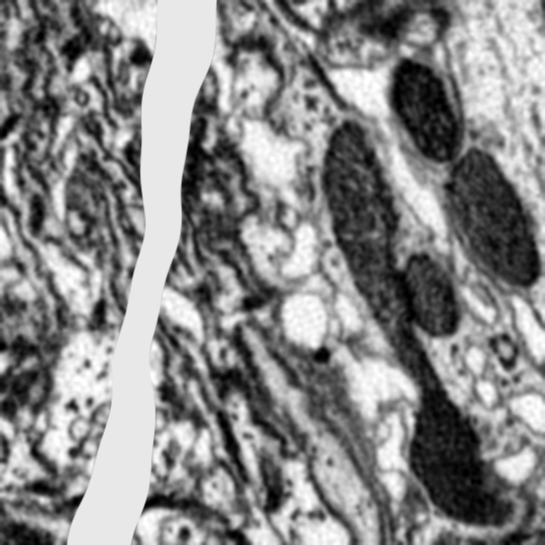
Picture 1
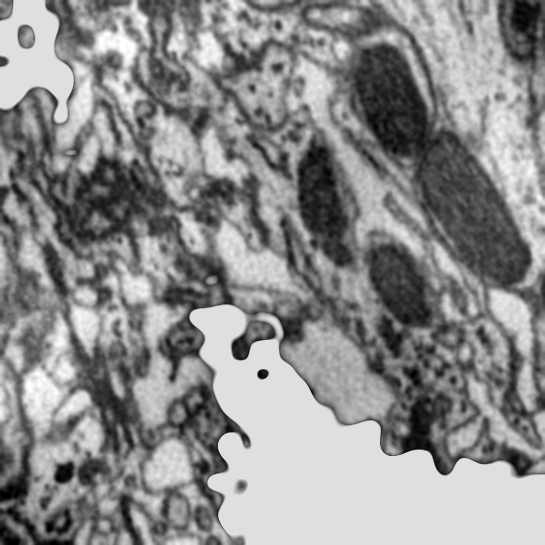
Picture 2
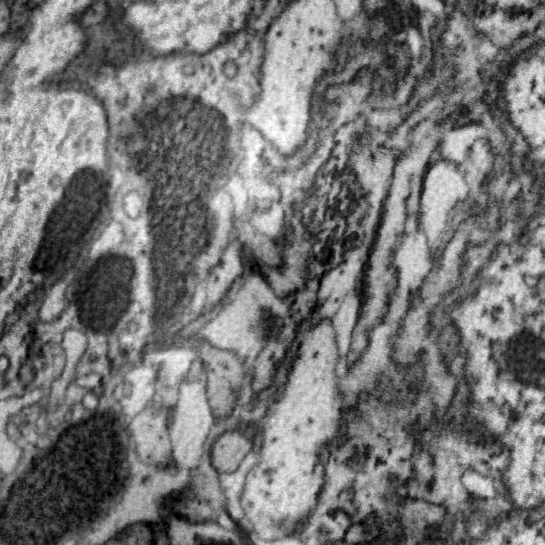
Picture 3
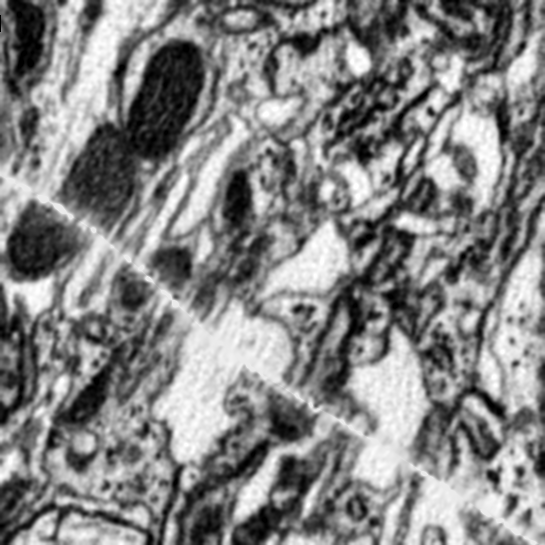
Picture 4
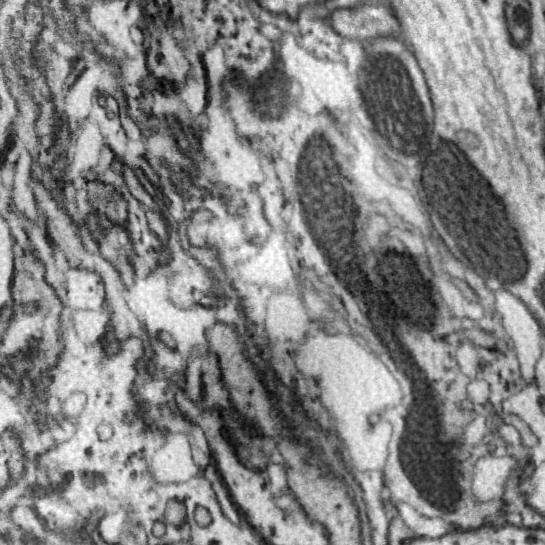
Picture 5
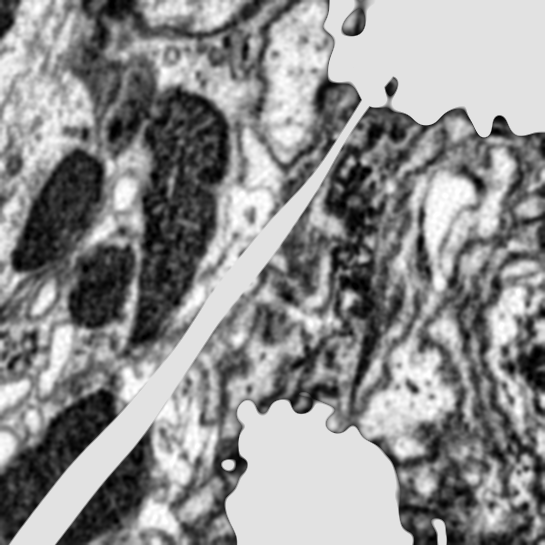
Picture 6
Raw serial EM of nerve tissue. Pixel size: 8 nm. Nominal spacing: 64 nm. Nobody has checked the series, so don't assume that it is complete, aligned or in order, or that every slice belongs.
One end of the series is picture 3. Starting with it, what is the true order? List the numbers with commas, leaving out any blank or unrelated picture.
3, 6, 1, 5, 2, 4

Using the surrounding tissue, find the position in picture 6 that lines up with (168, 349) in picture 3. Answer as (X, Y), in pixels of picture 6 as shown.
(159, 342)

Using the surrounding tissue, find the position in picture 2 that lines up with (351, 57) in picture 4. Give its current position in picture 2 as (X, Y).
(202, 51)

